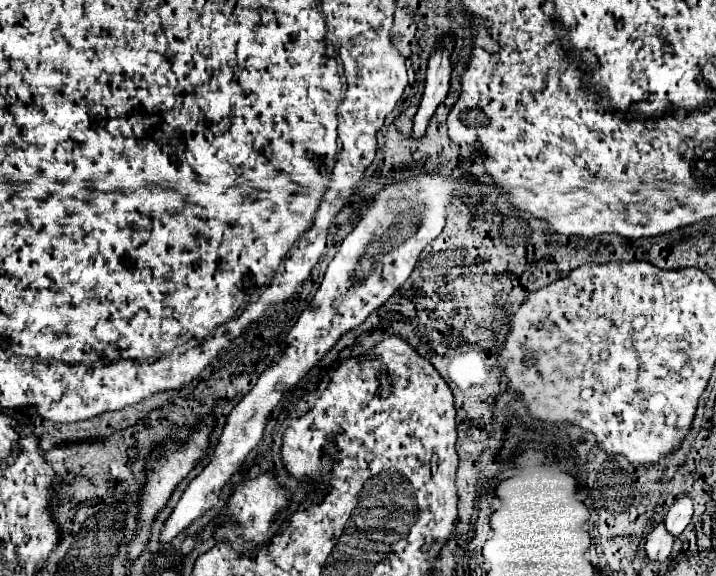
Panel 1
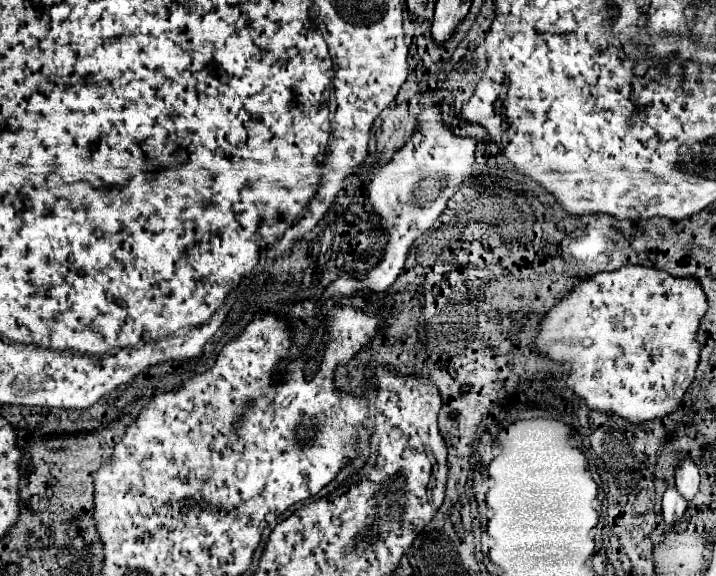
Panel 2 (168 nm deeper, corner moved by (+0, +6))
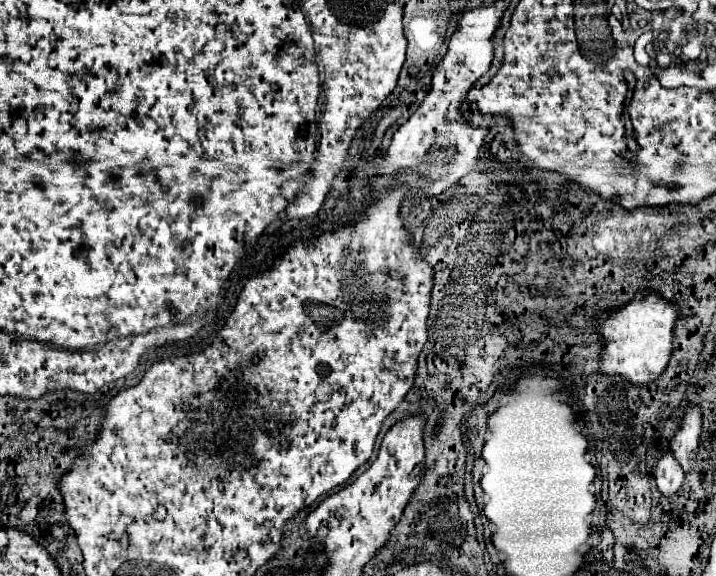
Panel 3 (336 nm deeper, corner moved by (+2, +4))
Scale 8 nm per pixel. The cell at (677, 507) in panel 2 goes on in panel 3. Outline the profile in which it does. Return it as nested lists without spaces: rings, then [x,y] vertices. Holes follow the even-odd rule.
[[[666,452],[660,460],[658,460],[658,466],[656,466],[656,484],[658,484],[658,490],[666,496],[666,498],[672,498],[678,494],[682,482],[684,482],[684,472],[682,468],[678,466],[678,462],[674,460],[674,456],[670,452]]]

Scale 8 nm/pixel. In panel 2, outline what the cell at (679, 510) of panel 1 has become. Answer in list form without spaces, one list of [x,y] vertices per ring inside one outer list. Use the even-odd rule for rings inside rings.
[[[682,458],[676,466],[676,488],[678,492],[686,498],[692,500],[698,492],[700,476],[698,476],[698,466],[692,458]]]

